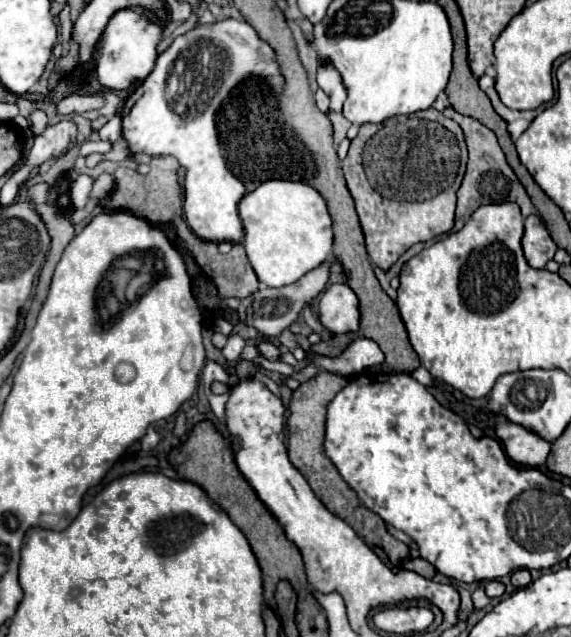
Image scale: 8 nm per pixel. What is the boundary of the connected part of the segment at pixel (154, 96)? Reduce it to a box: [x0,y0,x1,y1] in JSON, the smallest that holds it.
[123,19,285,241]

